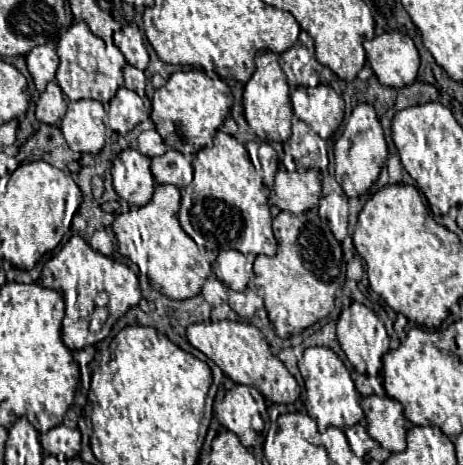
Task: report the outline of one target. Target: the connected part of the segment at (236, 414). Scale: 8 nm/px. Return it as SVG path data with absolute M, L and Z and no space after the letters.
M236 384L226 392L224 400L214 412L218 422L232 430L246 448L255 446L256 439L265 428L267 405L264 397L252 386Z

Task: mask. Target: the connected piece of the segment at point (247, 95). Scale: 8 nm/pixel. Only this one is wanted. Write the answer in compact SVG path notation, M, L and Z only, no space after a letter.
M258 52L256 54L256 72L244 86L244 116L256 136L264 142L286 142L290 138L290 120L292 120L292 104L290 104L290 87L286 76L278 64L280 56L274 52Z

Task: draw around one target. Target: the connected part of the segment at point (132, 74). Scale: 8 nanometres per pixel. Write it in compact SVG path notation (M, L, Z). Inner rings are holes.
M127 64L123 70L123 77L124 77L124 86L126 88L132 88L132 90L136 90L136 93L142 99L147 99L145 93L147 78L143 71Z

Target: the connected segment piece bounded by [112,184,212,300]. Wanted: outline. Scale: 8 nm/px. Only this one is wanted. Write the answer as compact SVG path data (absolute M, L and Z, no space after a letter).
M158 184L148 204L132 206L126 214L116 216L112 228L118 240L120 254L131 256L131 261L138 266L139 273L144 272L158 292L174 300L186 300L200 292L204 280L212 273L212 269L206 257L206 250L196 246L196 242L180 228L178 208L180 208L178 188Z

